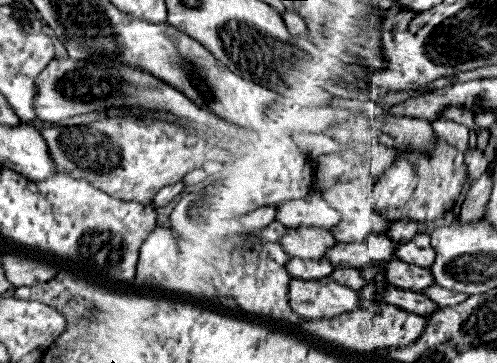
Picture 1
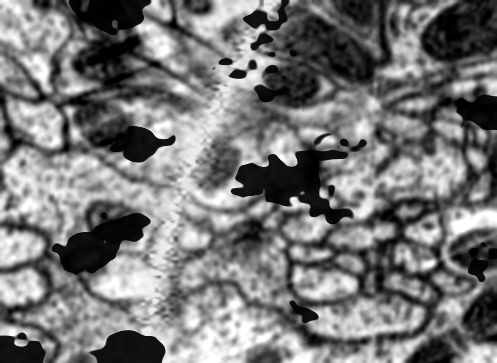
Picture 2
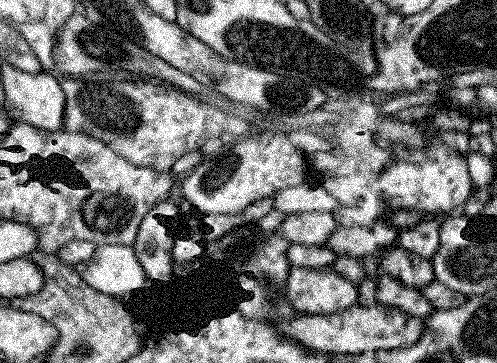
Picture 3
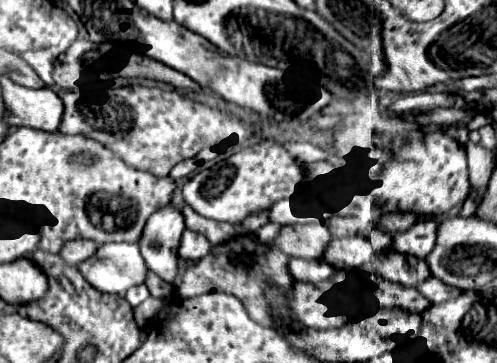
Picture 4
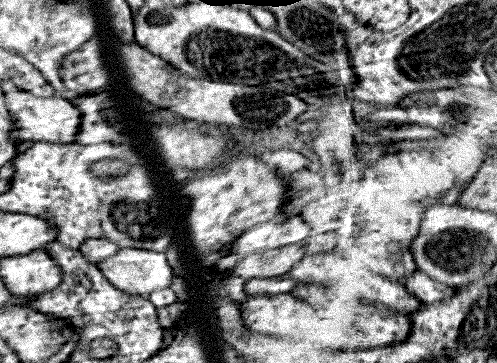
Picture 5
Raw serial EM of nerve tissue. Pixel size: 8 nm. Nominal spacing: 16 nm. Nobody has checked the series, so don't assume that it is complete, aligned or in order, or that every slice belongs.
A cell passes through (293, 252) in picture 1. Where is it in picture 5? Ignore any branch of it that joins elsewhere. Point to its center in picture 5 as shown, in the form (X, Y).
(257, 265)

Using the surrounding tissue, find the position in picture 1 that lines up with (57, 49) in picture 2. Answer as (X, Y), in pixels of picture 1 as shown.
(38, 73)

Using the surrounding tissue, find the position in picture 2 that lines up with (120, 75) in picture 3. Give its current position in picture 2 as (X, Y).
(115, 90)

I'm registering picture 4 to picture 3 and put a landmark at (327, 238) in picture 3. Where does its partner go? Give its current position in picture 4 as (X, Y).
(324, 252)

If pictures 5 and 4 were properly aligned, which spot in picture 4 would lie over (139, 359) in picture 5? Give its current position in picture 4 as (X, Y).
(118, 360)

